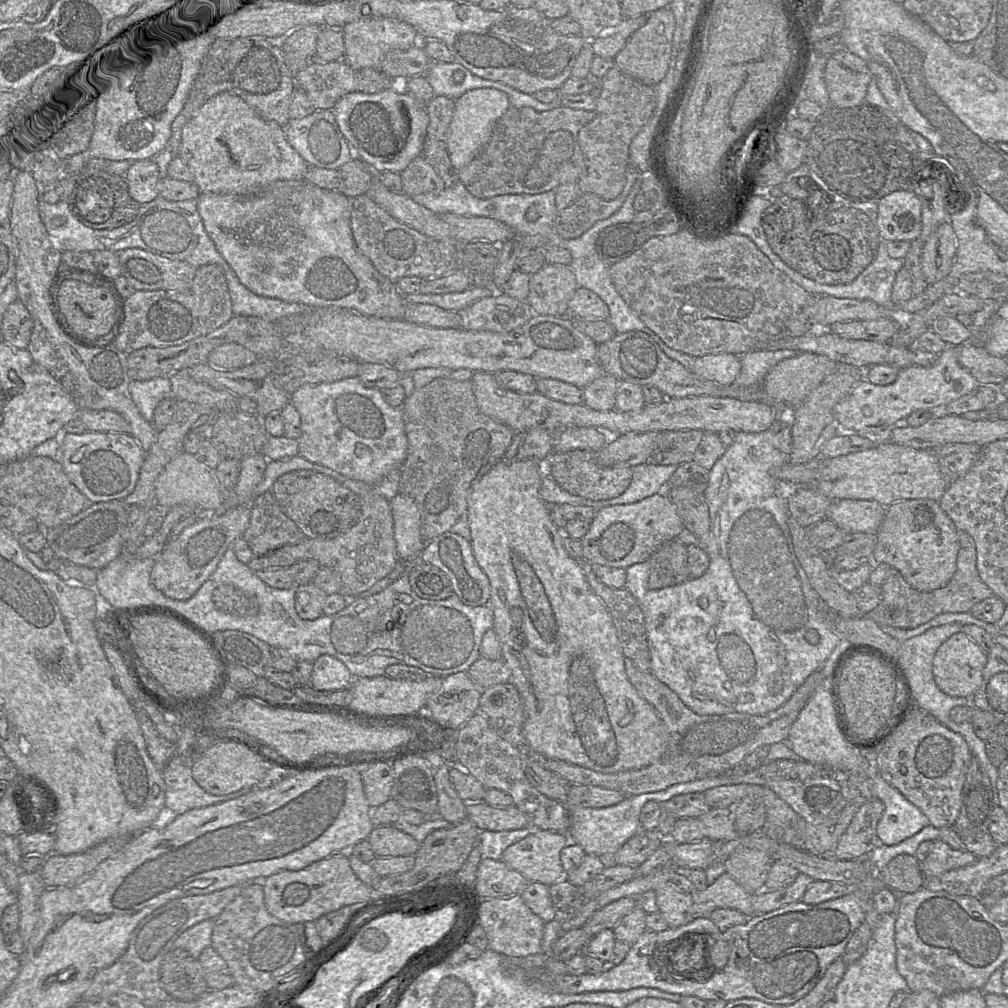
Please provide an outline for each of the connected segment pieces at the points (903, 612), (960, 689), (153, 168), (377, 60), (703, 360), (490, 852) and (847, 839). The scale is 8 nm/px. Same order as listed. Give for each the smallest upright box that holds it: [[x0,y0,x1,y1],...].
[[863,530,994,629],[933,631,987,696],[125,159,159,205],[343,4,416,70],[691,353,741,385],[479,825,533,860],[832,798,884,860]]

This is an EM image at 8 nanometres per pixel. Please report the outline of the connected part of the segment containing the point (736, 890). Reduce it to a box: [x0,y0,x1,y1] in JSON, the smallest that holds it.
[691,872,754,917]

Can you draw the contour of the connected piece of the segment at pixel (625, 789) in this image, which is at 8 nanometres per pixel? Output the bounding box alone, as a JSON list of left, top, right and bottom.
[523,642,854,797]

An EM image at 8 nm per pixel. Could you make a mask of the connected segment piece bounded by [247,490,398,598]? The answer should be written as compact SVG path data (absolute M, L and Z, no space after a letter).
M371 490L361 497L361 514L358 522L345 533L327 540L304 539L298 544L285 545L263 556L253 557L247 566L251 571L257 572L265 569L288 568L307 559L315 559L321 567L330 568L340 575L339 593L345 598L355 598L368 590L387 576L398 561L389 501Z

